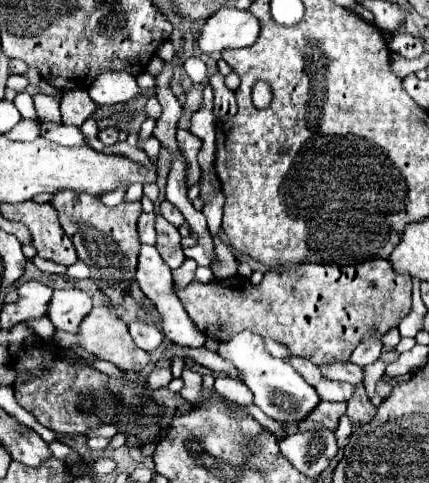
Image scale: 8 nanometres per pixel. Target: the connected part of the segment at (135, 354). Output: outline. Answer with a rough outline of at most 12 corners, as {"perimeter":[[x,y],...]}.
{"perimeter":[[107,306],[93,308],[79,334],[55,332],[63,348],[83,346],[121,370],[141,372],[149,354]]}

